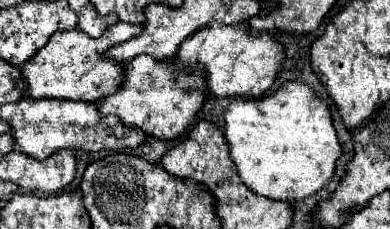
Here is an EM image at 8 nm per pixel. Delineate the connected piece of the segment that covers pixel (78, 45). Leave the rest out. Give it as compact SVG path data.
M123 21L109 27L109 31L105 31L97 39L83 35L83 31L79 29L53 33L49 43L21 67L21 81L25 83L27 97L29 99L69 99L69 101L89 101L89 103L103 99L103 95L109 95L113 89L119 87L123 65L109 59L101 59L101 53L139 33L141 33L141 25L129 25Z

